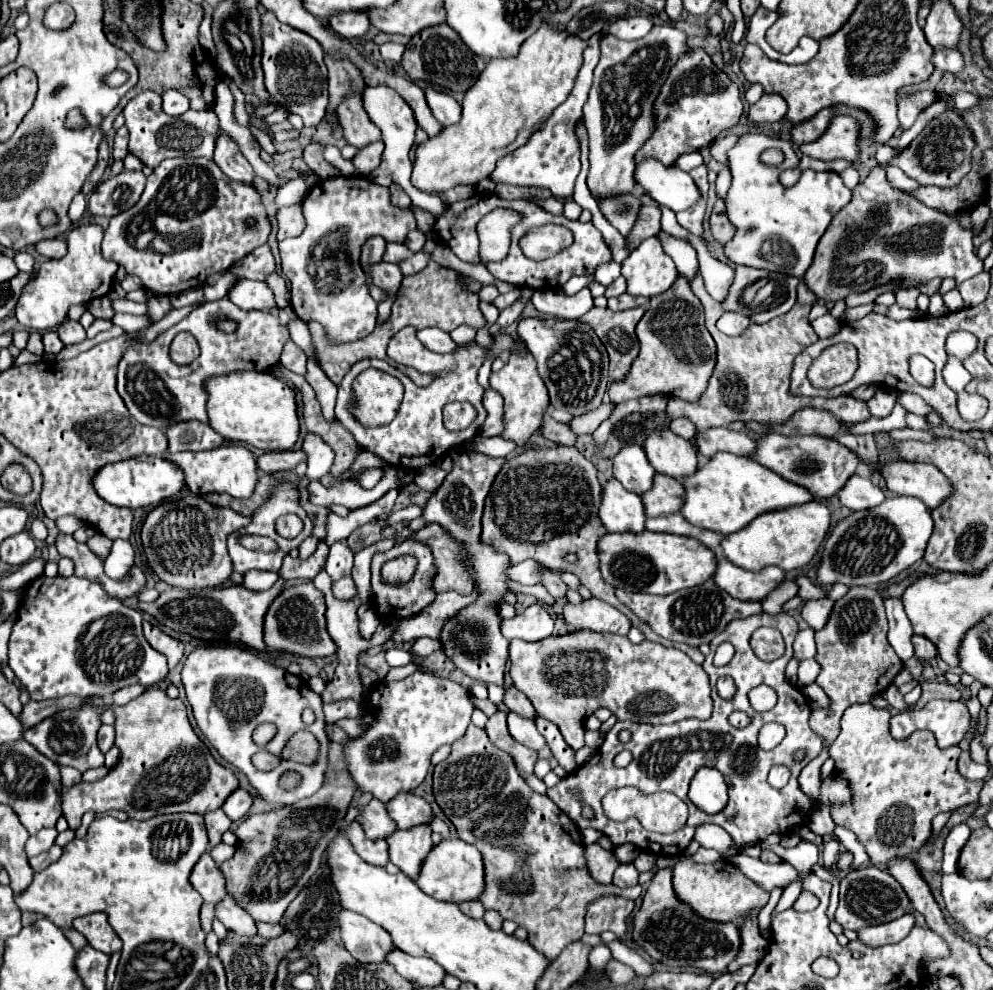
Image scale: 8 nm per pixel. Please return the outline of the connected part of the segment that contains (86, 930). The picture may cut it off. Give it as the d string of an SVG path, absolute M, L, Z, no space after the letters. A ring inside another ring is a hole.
M95 912L95 914L89 914L89 916L77 918L73 922L73 928L77 932L81 932L87 938L89 946L93 946L99 952L113 954L113 952L121 950L121 940L113 932L113 928L109 926L105 912Z

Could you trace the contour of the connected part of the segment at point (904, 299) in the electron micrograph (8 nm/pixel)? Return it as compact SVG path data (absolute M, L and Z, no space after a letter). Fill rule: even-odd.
M897 290L895 292L895 300L897 300L897 304L899 306L903 306L903 308L909 308L909 310L917 310L917 302L915 302L915 298L917 298L917 294L919 294L919 290Z

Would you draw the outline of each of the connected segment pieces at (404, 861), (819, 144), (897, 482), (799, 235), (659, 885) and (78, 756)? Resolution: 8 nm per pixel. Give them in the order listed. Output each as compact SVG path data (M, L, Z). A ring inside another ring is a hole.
M419 824L409 830L395 830L395 836L387 838L389 860L401 868L409 878L417 878L419 868L427 852L431 850L431 828Z
M835 116L823 136L811 144L803 144L799 150L817 160L857 160L857 126L849 116Z
M893 460L885 464L877 462L875 470L883 476L893 494L915 496L929 508L939 506L953 492L949 480L931 464Z
M759 132L741 134L739 142L727 152L727 156L733 182L725 196L725 206L727 218L735 226L735 236L723 248L727 264L803 278L813 260L819 238L827 230L831 218L847 204L847 200L851 200L851 190L843 184L839 174L813 170L803 170L795 186L783 188L779 184L779 174L785 168L795 168L799 158L791 142L781 138L771 138ZM767 148L779 148L785 154L785 160L777 166L761 162L761 152Z
M667 866L653 876L643 904L633 918L633 942L667 968L699 968L707 974L727 970L727 964L737 956L741 944L735 924L715 924L715 920L695 916L695 912L675 896L671 872L673 868Z
M91 702L83 704L81 708L65 708L63 712L49 716L47 720L39 722L37 726L27 728L23 732L23 738L27 742L31 742L43 756L57 762L59 766L71 766L79 772L85 772L89 768L99 768L105 762L103 752L97 748L97 730L101 726L103 712L105 712L103 706L95 708Z

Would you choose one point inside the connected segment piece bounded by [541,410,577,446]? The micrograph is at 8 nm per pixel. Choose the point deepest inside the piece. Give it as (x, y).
(552, 430)

